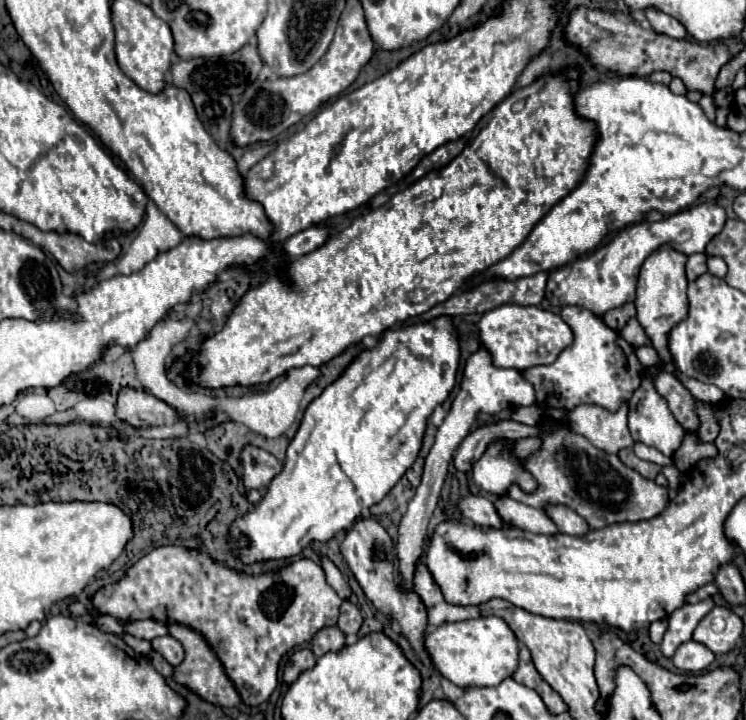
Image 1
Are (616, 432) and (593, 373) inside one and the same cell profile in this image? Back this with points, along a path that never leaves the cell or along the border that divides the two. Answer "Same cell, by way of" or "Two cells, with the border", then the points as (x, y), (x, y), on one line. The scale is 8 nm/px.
Two cells, with the border (567, 412), (579, 404), (586, 403), (598, 404), (603, 406), (603, 408), (614, 411), (618, 409), (618, 405), (621, 405), (622, 401), (628, 401)

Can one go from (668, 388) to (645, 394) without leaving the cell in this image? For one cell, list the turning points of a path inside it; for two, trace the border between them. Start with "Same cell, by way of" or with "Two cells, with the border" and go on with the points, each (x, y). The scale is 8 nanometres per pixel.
Two cells, with the border (651, 376), (655, 390), (667, 401), (671, 414), (687, 432)

